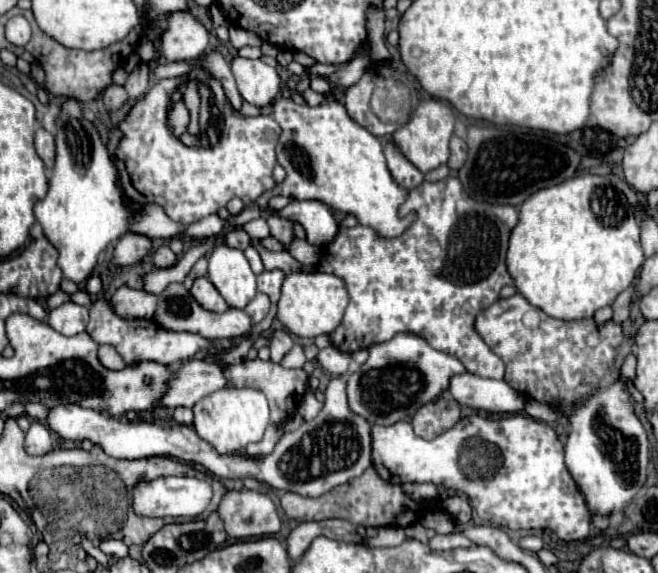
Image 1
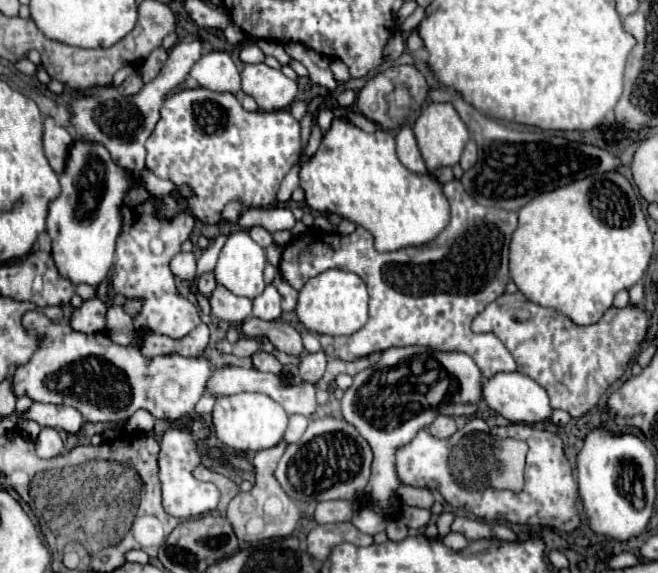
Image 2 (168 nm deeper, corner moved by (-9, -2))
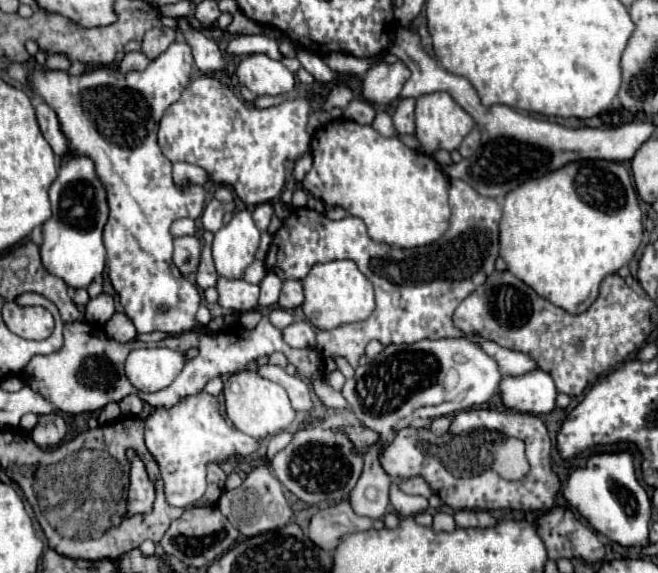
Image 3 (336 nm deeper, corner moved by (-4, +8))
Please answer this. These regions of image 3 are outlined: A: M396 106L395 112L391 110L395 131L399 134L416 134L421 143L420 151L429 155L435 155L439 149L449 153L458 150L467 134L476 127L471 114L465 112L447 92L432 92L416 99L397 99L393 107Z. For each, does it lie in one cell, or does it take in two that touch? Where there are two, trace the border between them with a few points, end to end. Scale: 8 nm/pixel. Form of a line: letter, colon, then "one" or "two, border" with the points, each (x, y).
A: two, border (416, 99), (413, 113), (414, 133)

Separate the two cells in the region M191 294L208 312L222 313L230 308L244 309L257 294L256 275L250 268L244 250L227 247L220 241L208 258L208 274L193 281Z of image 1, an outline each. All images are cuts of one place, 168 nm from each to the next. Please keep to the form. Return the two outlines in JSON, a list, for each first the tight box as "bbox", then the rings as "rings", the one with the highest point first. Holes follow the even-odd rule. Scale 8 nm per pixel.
[{"bbox":[206,240,257,309],"rings":[[[223,240],[213,248],[208,258],[208,274],[206,277],[219,290],[230,308],[244,309],[257,294],[256,275],[250,268],[244,250],[227,247]]]},{"bbox":[190,277,230,313],"rings":[[[207,277],[196,278],[190,291],[195,301],[208,312],[222,313],[230,309],[225,298]]]}]

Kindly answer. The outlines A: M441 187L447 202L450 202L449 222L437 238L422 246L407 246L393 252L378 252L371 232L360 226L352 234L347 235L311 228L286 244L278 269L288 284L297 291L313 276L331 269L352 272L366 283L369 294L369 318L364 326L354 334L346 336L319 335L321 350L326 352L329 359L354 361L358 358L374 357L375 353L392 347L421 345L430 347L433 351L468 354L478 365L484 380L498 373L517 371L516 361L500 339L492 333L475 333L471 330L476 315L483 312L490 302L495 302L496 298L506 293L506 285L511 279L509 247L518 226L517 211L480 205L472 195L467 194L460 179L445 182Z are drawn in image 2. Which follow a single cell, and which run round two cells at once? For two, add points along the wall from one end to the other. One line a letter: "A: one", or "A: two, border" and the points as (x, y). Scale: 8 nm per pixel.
A: one

